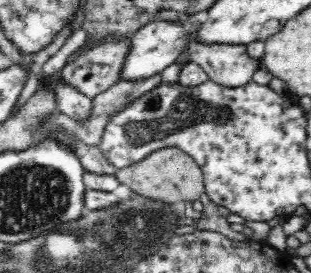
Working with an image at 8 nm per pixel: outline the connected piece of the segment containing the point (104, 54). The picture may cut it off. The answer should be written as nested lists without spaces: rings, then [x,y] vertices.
[[[131,38],[128,40],[107,40],[101,43],[85,44],[77,52],[72,54],[63,66],[60,79],[66,79],[70,85],[83,92],[90,99],[106,92],[114,84],[122,81],[122,70],[126,66],[126,58],[132,47]]]

